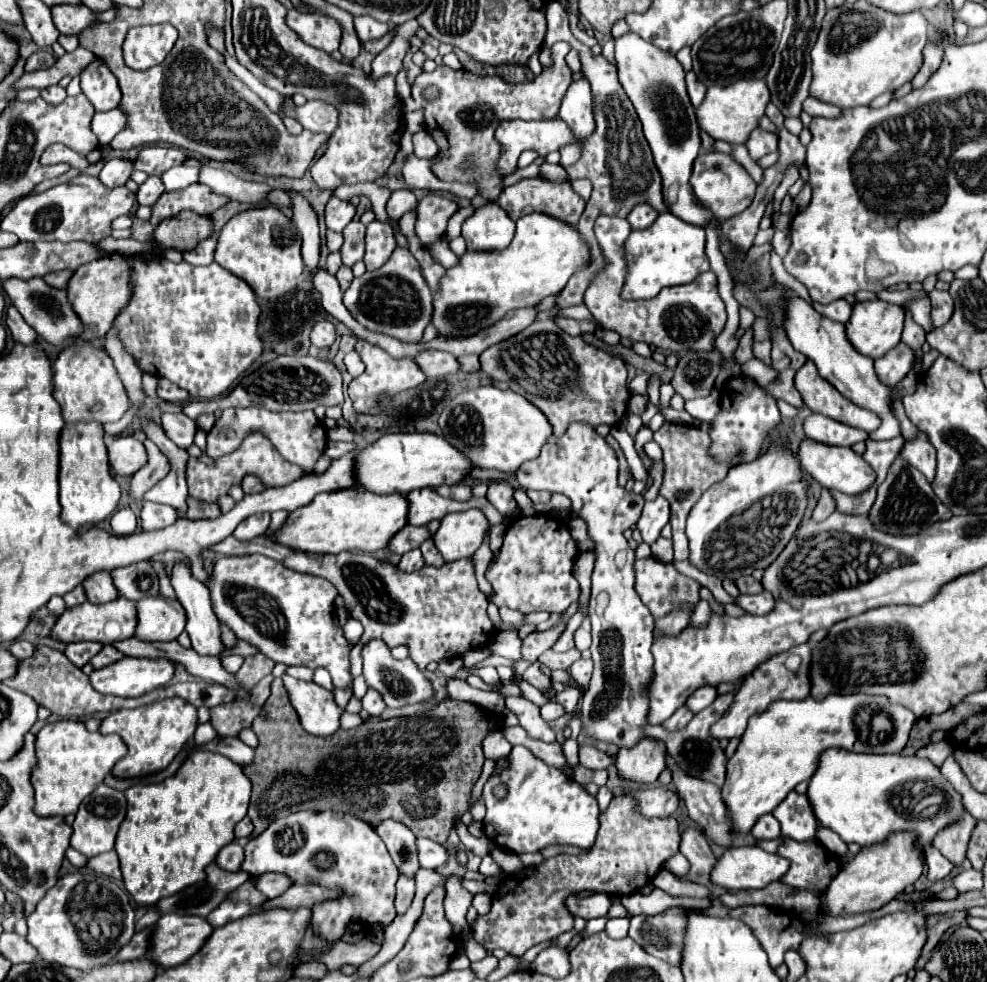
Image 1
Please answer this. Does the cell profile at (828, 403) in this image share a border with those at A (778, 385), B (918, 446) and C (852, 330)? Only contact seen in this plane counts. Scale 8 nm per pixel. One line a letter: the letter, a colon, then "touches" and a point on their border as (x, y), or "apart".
A: touches (797, 389)
B: apart
C: apart

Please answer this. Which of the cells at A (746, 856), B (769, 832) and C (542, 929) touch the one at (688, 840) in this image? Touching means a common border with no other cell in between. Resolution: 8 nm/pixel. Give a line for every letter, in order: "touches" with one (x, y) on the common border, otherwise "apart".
A: touches (709, 872)
B: apart
C: touches (679, 842)

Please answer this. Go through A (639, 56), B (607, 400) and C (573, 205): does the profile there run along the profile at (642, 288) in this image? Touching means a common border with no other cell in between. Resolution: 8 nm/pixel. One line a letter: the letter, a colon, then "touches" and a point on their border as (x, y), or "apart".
A: touches (684, 220)
B: apart
C: apart

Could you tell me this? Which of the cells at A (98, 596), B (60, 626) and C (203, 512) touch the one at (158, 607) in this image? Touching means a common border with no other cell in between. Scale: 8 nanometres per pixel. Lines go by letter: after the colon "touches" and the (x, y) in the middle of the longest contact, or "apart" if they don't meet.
A: apart
B: touches (135, 618)
C: apart

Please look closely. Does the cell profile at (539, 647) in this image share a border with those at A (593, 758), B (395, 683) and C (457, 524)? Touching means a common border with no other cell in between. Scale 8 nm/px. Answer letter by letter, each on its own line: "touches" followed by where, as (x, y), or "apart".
A: apart
B: apart
C: apart

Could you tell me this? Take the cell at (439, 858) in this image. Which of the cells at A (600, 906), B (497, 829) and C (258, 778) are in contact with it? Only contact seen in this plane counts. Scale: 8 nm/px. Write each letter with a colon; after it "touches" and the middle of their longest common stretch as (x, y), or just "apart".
A: apart
B: apart
C: touches (431, 840)

